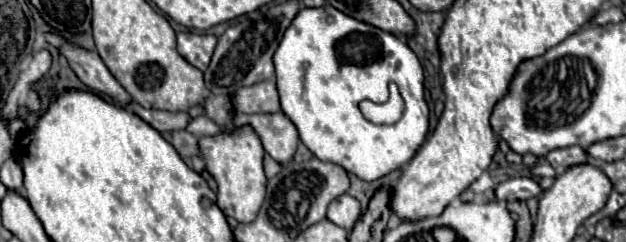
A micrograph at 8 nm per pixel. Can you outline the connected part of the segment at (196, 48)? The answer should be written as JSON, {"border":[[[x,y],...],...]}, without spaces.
{"border":[[[190,31],[178,33],[178,51],[194,67],[208,67],[214,49],[216,49],[214,35],[198,35]]]}

